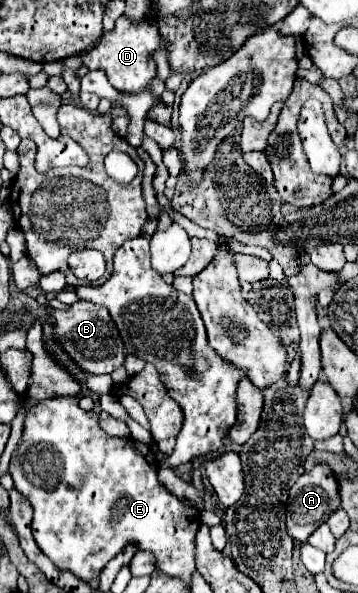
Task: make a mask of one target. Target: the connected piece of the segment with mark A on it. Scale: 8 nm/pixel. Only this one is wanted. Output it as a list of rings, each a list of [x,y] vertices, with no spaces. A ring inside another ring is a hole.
[[[317,463],[311,471],[303,473],[297,483],[291,487],[289,493],[289,505],[287,505],[287,531],[295,541],[305,543],[309,535],[323,525],[333,511],[341,509],[341,497],[339,497],[339,487],[337,487],[337,477],[333,471],[329,471],[329,465]]]

